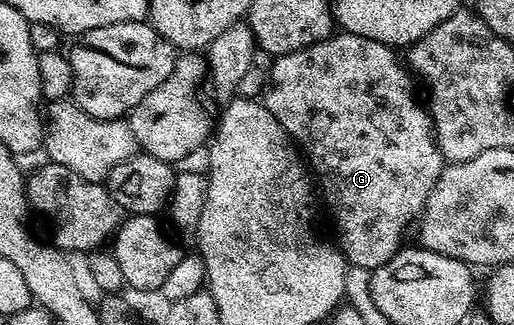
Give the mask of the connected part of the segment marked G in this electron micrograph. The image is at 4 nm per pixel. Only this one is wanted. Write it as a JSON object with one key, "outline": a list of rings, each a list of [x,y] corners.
{"outline":[[[339,31],[326,37],[324,41],[318,41],[304,49],[278,54],[272,60],[275,62],[271,65],[271,82],[267,85],[267,94],[262,94],[261,97],[263,104],[273,115],[273,119],[277,119],[277,123],[281,123],[283,130],[291,136],[292,141],[301,150],[302,156],[309,162],[310,168],[317,178],[318,192],[319,189],[323,192],[323,201],[327,204],[328,211],[331,212],[332,223],[335,224],[336,239],[334,238],[334,240],[337,242],[337,248],[346,257],[348,266],[356,265],[372,271],[385,263],[389,263],[389,259],[393,259],[393,255],[397,255],[400,249],[404,248],[403,232],[410,227],[411,220],[413,220],[413,225],[416,218],[422,214],[423,208],[427,206],[429,191],[433,191],[437,179],[443,174],[445,168],[443,156],[435,142],[435,130],[431,124],[431,114],[425,108],[424,102],[422,105],[415,98],[416,82],[413,80],[408,66],[401,60],[400,54],[398,57],[395,53],[398,52],[392,46],[382,45],[373,39],[365,39],[352,33]]]}

